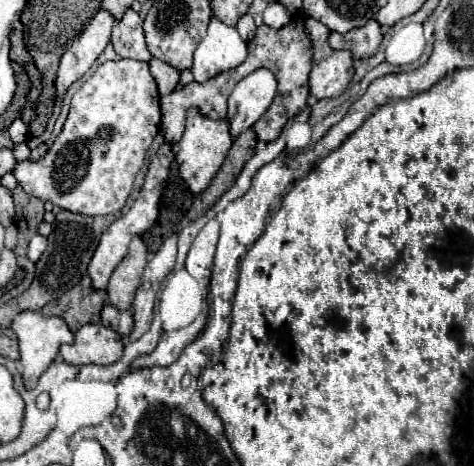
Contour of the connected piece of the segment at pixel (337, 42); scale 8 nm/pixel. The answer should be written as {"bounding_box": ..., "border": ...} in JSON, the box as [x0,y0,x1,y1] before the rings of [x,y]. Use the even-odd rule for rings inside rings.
{"bounding_box":[328,19,382,59],"border":[[[370,19],[364,27],[352,29],[348,33],[330,33],[328,39],[332,49],[348,49],[356,59],[366,59],[372,57],[378,51],[378,45],[382,43],[382,33],[378,21]]]}

